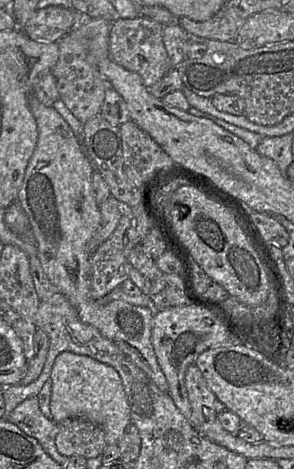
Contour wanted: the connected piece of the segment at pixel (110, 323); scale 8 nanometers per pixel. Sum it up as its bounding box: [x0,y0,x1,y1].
[17,94,168,392]

